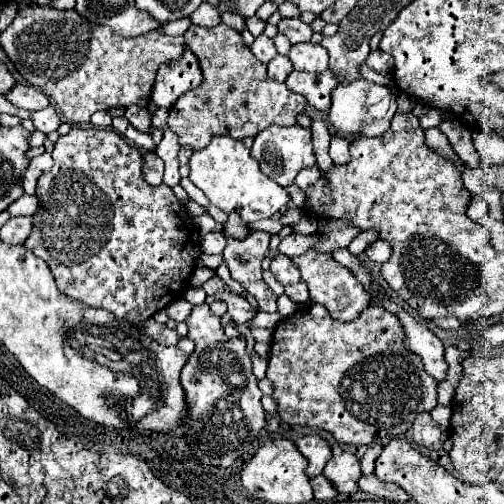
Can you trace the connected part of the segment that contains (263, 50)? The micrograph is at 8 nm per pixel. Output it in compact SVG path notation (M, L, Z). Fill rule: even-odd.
M261 34L261 36L257 36L257 38L253 40L251 50L253 50L253 56L255 56L259 62L263 62L263 64L267 64L271 58L277 56L277 50L275 50L273 40L267 38L265 34Z

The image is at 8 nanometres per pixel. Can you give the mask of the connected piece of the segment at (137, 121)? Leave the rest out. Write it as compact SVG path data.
M129 106L125 110L125 118L141 132L151 134L151 114L147 108L139 108L139 106Z

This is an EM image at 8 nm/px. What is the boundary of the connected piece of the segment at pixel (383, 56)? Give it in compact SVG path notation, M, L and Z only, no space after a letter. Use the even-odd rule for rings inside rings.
M373 50L369 54L366 64L376 72L386 75L392 71L394 61L389 54L381 50Z

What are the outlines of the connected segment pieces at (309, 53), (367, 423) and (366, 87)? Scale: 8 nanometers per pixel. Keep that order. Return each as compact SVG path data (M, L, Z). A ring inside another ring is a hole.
M295 44L291 46L287 54L295 66L295 70L305 70L305 72L323 72L327 70L327 50L321 44Z
M319 304L283 318L273 332L267 378L275 386L273 398L279 404L279 418L283 422L327 430L339 442L353 446L399 438L413 426L417 414L431 412L437 406L437 380L423 370L419 354L403 350L399 318L387 314L381 306L367 306L353 322L335 322L327 314L327 308Z
M357 78L355 82L349 82L349 84L339 84L331 92L331 98L333 98L333 104L329 110L329 122L337 128L339 134L349 134L349 136L383 134L389 128L389 122L397 112L397 102L395 102L393 92L381 84L373 84L363 78Z

